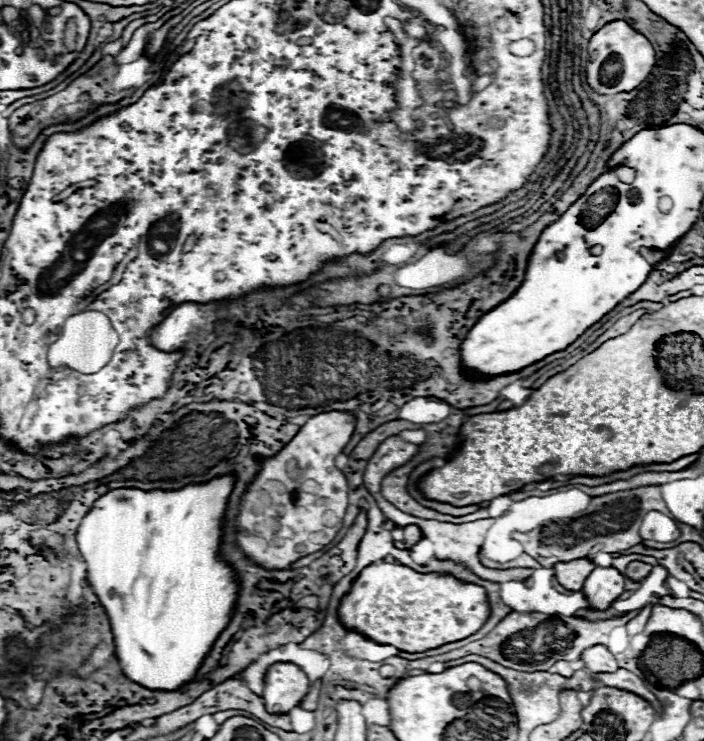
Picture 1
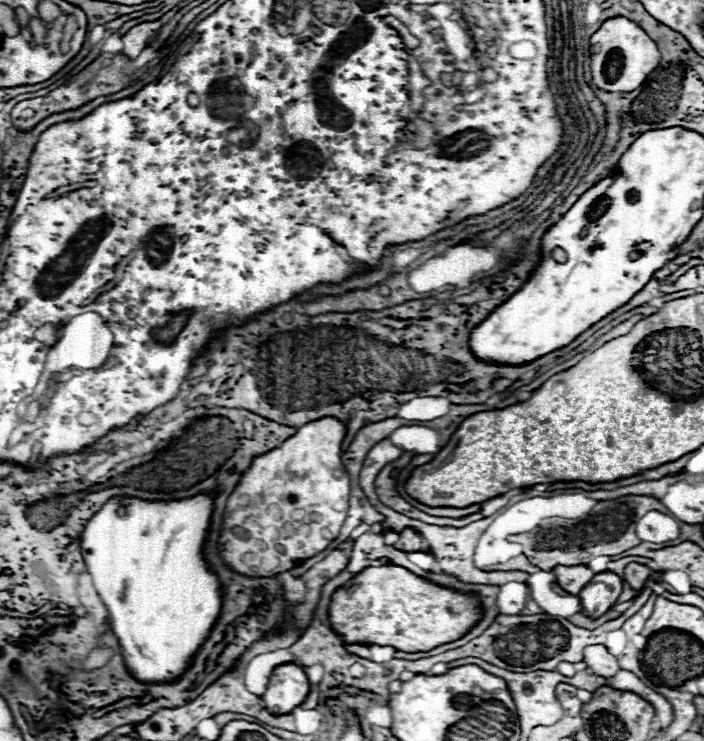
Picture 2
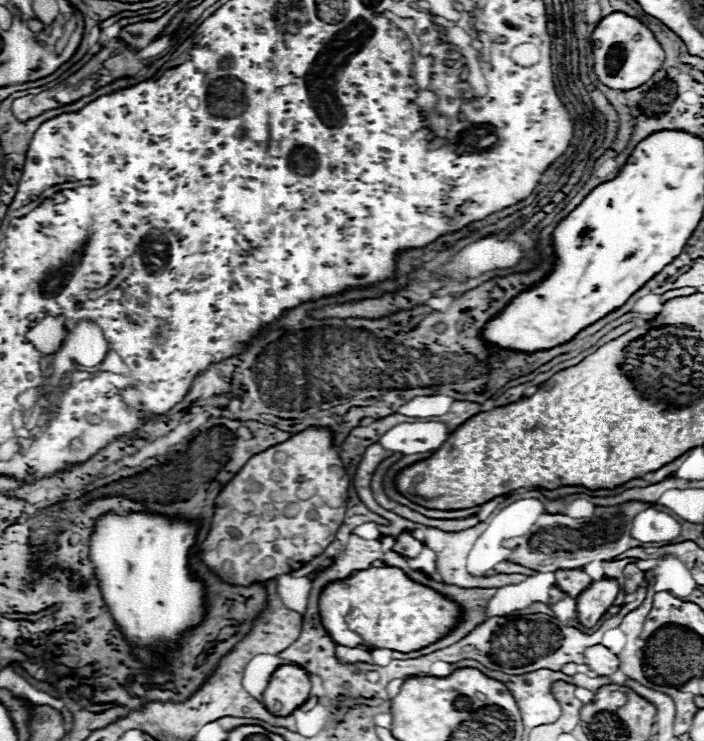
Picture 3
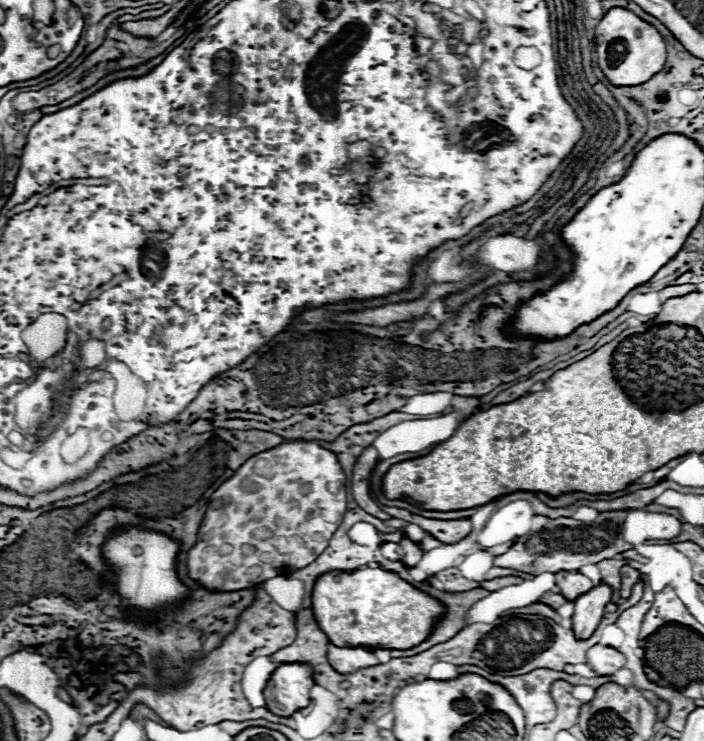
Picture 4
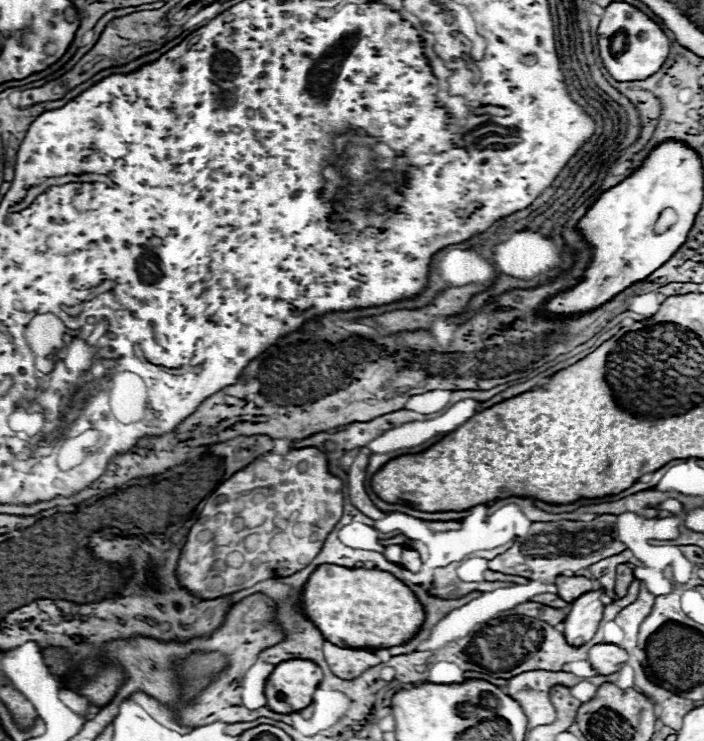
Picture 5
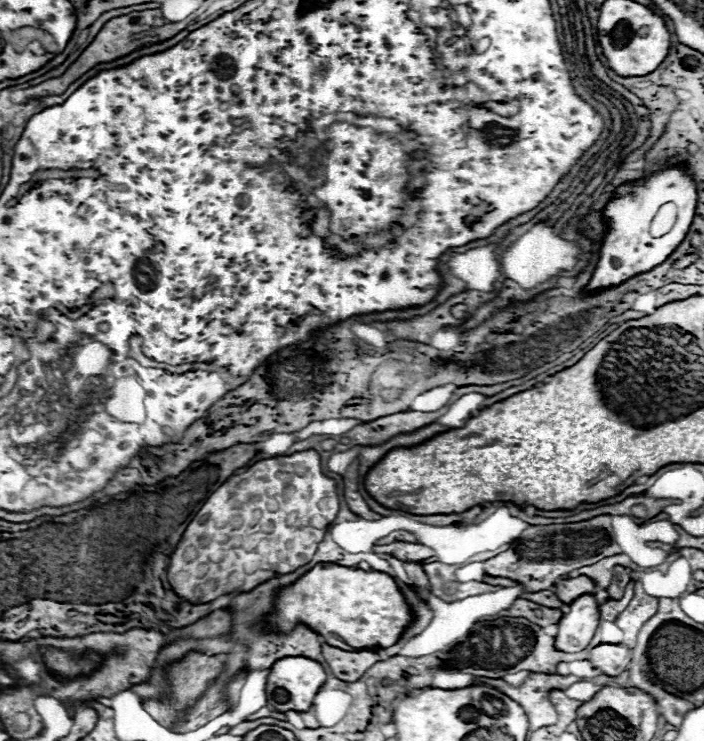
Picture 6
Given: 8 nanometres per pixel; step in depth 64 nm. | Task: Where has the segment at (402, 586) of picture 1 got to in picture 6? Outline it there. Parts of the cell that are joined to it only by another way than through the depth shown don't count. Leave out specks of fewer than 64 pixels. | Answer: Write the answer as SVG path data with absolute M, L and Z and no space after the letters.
M316 564L296 584L280 592L276 608L276 614L270 616L272 628L290 632L302 622L322 634L328 644L342 650L394 646L414 620L412 608L390 574L376 570L364 572L338 564Z

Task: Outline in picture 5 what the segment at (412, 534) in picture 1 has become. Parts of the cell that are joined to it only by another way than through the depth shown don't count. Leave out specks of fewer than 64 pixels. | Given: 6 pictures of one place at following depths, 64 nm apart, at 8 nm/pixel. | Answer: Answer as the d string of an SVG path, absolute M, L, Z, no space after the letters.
M404 548L402 550L402 560L400 560L400 564L404 566L404 568L408 568L410 572L418 572L420 570L420 554L416 552L416 550L408 550L408 548Z

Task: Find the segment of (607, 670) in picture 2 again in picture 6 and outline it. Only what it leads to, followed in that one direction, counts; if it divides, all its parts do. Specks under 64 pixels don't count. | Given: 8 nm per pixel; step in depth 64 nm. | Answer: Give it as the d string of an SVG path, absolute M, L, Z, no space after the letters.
M600 644L590 650L590 662L606 676L618 676L626 670L632 652L620 644Z

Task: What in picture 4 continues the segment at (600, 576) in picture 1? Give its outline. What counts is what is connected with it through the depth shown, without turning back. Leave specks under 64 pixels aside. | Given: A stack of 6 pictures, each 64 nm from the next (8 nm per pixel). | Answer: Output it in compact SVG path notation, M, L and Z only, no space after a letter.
M604 582L574 600L576 608L572 616L572 630L578 638L586 640L594 634L600 620L604 618L604 608L610 600L612 600L612 586Z

